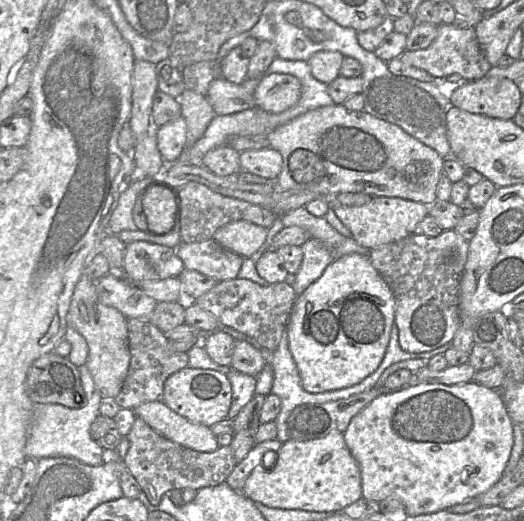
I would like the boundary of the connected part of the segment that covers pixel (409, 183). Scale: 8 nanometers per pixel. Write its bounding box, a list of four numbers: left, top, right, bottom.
[267,104,445,206]

